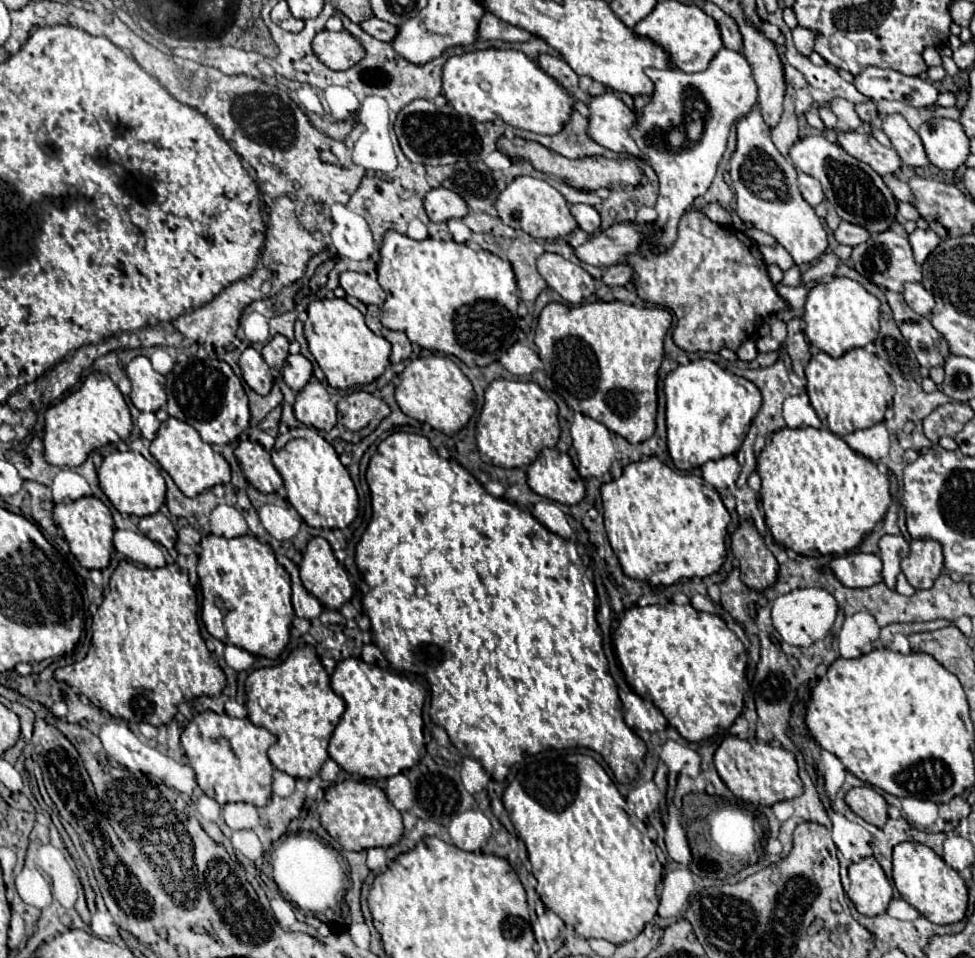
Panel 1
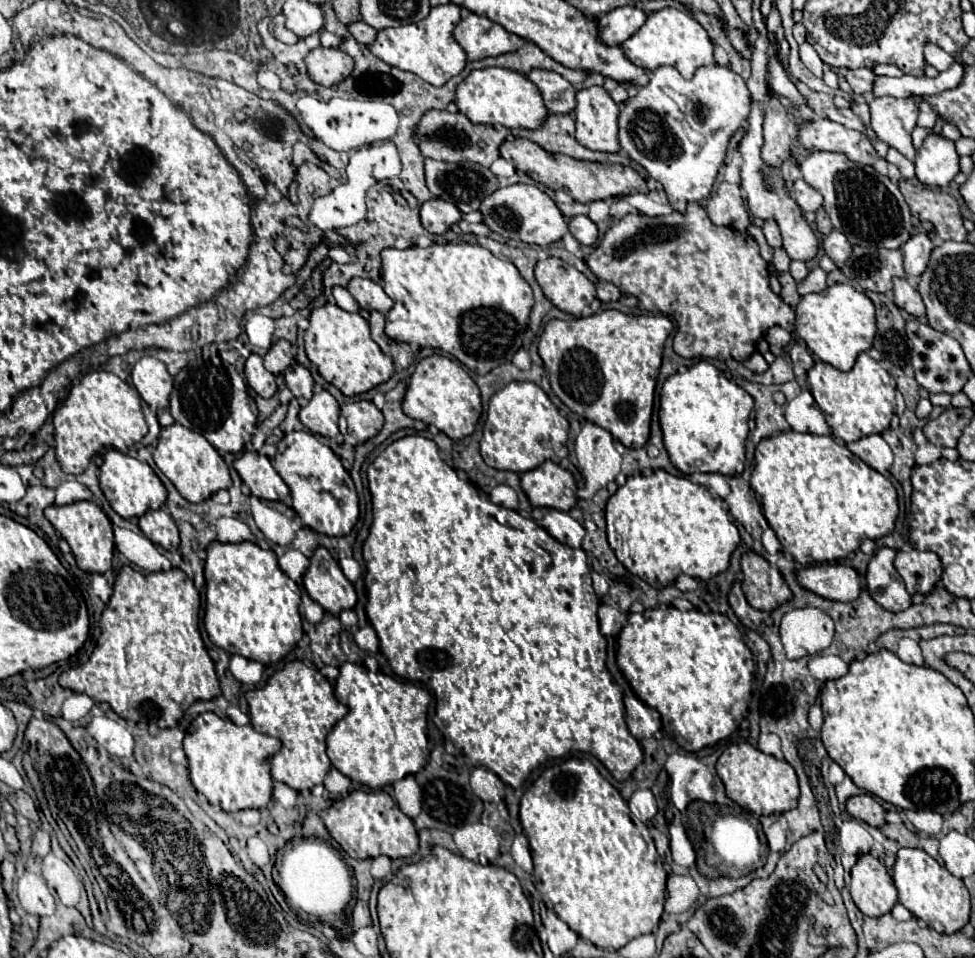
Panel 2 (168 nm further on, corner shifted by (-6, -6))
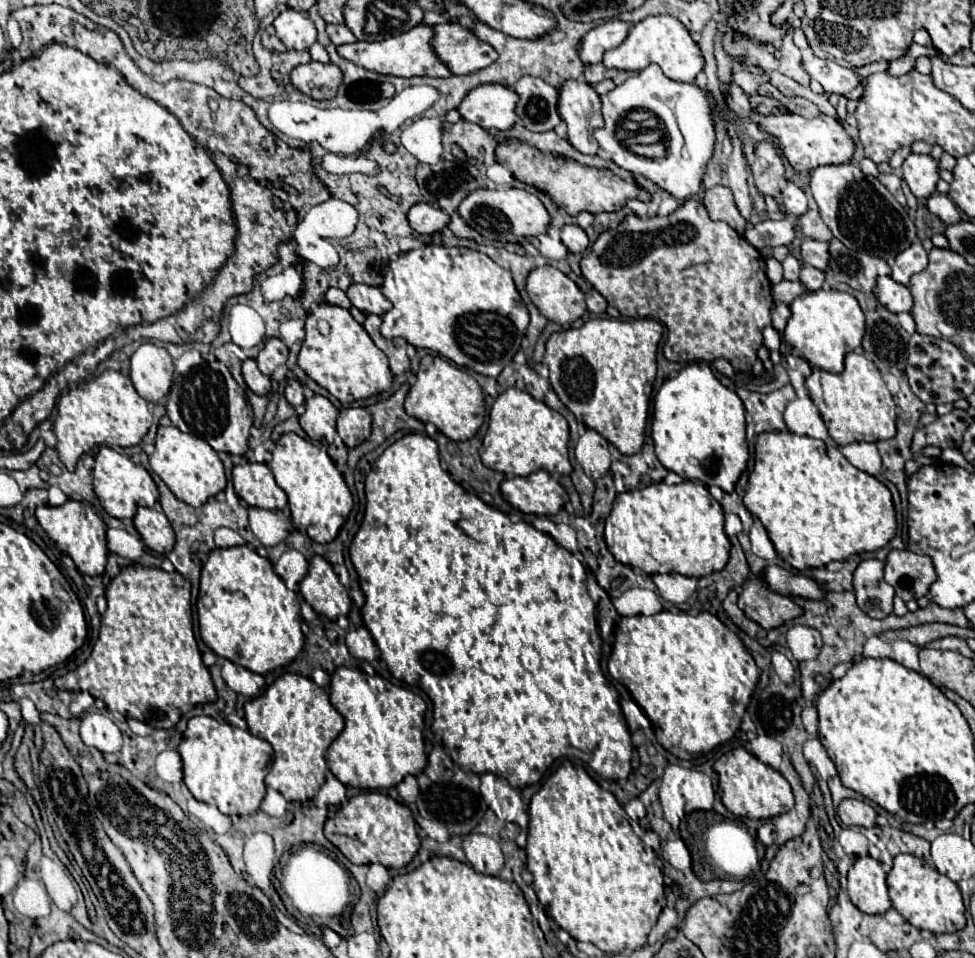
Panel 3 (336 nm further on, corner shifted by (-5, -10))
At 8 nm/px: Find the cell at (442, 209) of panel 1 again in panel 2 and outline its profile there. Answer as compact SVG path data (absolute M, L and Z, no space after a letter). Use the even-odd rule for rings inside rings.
M429 199L421 205L421 223L429 233L441 235L459 221L461 221L461 211L449 201Z

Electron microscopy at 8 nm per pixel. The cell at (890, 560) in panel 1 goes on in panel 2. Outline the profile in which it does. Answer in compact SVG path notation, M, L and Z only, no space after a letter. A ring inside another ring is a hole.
M881 547L869 561L865 583L867 591L889 611L903 611L912 604L911 595L905 589L901 575L897 573L893 561L897 551L891 547Z

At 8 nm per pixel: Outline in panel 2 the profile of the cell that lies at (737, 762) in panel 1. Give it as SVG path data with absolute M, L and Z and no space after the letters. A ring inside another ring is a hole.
M747 741L729 745L719 761L717 761L717 775L721 777L727 797L737 801L741 807L753 811L755 815L781 815L783 811L795 809L799 801L799 783L795 769L783 759L775 759L767 755Z

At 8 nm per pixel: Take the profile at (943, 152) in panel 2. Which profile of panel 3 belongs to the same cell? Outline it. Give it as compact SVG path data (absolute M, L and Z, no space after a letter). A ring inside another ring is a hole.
M908 155L902 165L902 179L916 199L930 197L938 183L938 161L930 155Z

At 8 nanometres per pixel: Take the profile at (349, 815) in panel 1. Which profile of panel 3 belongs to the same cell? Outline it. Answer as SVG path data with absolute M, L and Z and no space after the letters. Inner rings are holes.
M368 791L360 793L336 813L336 817L328 819L324 825L324 835L330 843L334 843L342 855L356 865L380 863L384 867L406 867L420 849L420 837L416 831L416 821L412 811L392 799L390 795Z

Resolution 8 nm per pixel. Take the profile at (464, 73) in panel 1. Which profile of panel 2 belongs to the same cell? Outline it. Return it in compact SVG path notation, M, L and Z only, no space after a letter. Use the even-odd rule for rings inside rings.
M485 67L471 71L463 83L457 85L455 103L463 115L475 125L505 125L507 129L539 129L549 117L549 109L539 89L519 71L503 67Z

